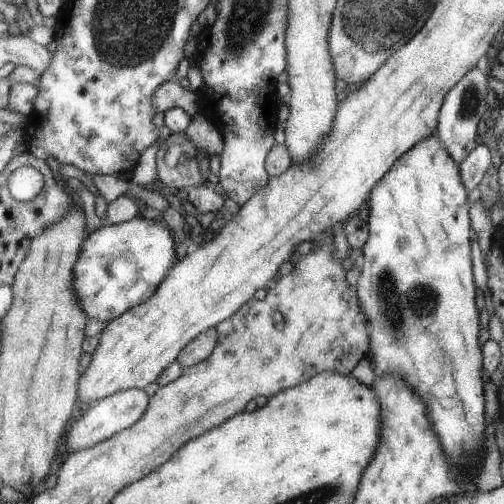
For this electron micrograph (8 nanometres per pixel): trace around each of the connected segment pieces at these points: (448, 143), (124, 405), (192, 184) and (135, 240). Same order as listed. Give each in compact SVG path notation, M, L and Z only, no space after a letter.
M479 61L473 66L473 70L463 74L463 78L459 82L455 82L455 86L446 95L442 102L442 107L438 112L438 125L435 134L446 148L447 154L459 164L463 158L467 158L467 154L476 146L475 136L477 135L477 123L490 110L485 103L485 95L487 94L487 76L484 61Z
M137 388L120 391L99 401L93 408L88 409L86 414L74 423L68 431L65 437L67 453L71 454L83 448L91 448L91 446L95 446L95 444L99 444L99 442L103 442L103 440L107 440L107 438L126 430L131 424L141 418L147 406L147 395L143 389Z
M171 133L158 147L155 166L160 186L177 189L197 189L206 184L199 170L199 150L185 134Z
M134 217L115 225L104 224L90 234L75 266L75 292L89 319L111 323L154 294L179 260L169 229L161 221Z

